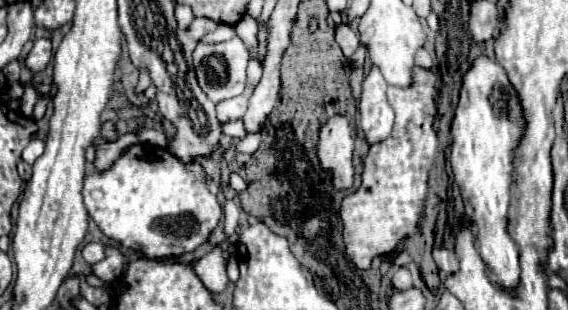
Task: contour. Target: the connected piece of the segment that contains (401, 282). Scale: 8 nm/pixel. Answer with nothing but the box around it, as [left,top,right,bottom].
[391,269,411,291]

